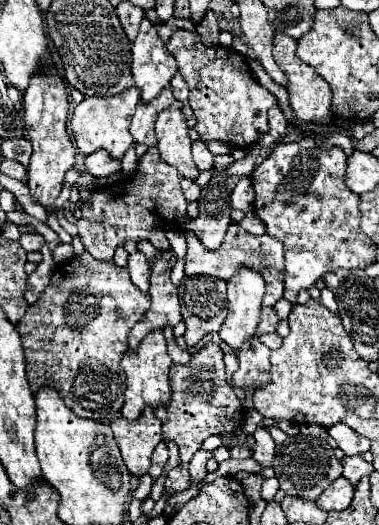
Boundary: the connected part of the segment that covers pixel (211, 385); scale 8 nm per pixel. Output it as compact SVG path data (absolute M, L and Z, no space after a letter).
M208 342L200 352L192 356L188 364L172 364L170 368L170 384L174 390L174 402L168 406L168 420L162 424L162 438L174 440L180 448L180 466L170 470L166 480L166 492L174 494L186 490L190 486L188 462L192 454L200 448L200 444L212 436L222 434L226 430L236 430L242 424L244 410L234 390L226 382L226 366L224 352L218 344Z

